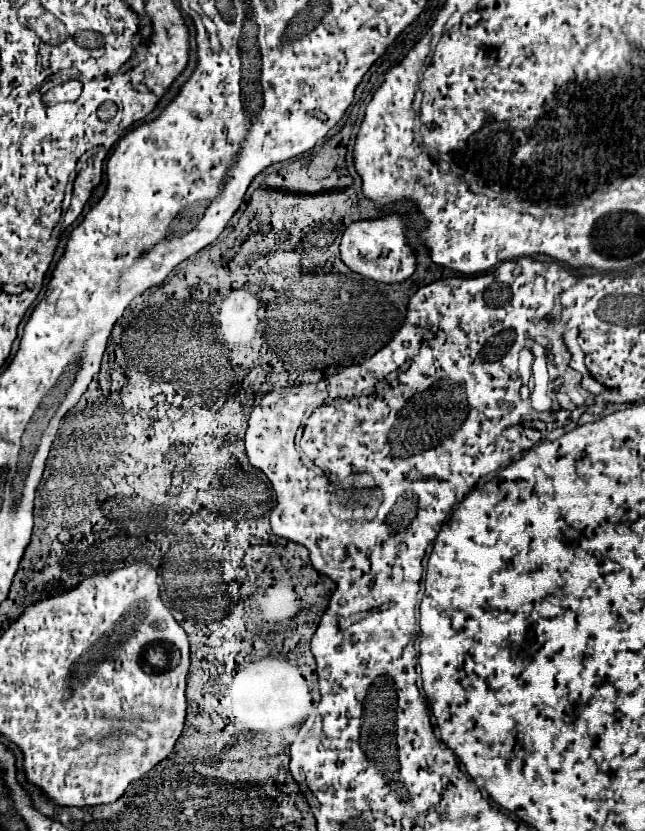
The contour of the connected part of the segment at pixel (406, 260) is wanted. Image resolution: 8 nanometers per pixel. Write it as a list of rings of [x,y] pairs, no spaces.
[[[390,211],[378,219],[362,219],[348,225],[340,243],[342,261],[352,271],[378,283],[404,281],[404,277],[416,271],[416,251],[408,245],[406,225],[410,225],[410,219],[398,211]]]

